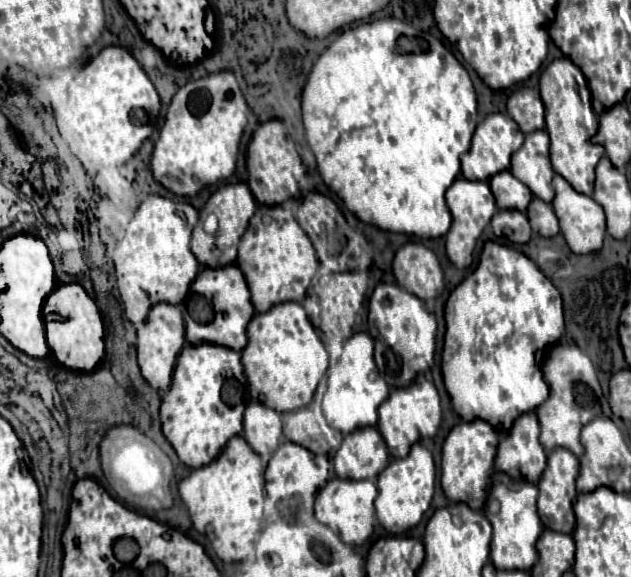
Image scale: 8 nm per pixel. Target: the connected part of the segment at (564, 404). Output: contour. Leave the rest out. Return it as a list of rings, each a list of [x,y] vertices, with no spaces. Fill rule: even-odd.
[[[559,342],[551,348],[545,364],[543,364],[545,380],[549,384],[549,398],[545,404],[541,404],[535,414],[539,418],[541,426],[541,444],[545,452],[553,452],[555,448],[567,448],[577,458],[585,454],[585,448],[581,444],[581,428],[595,420],[601,414],[601,386],[597,380],[597,372],[589,356],[579,350],[577,346],[571,346],[567,342]]]

